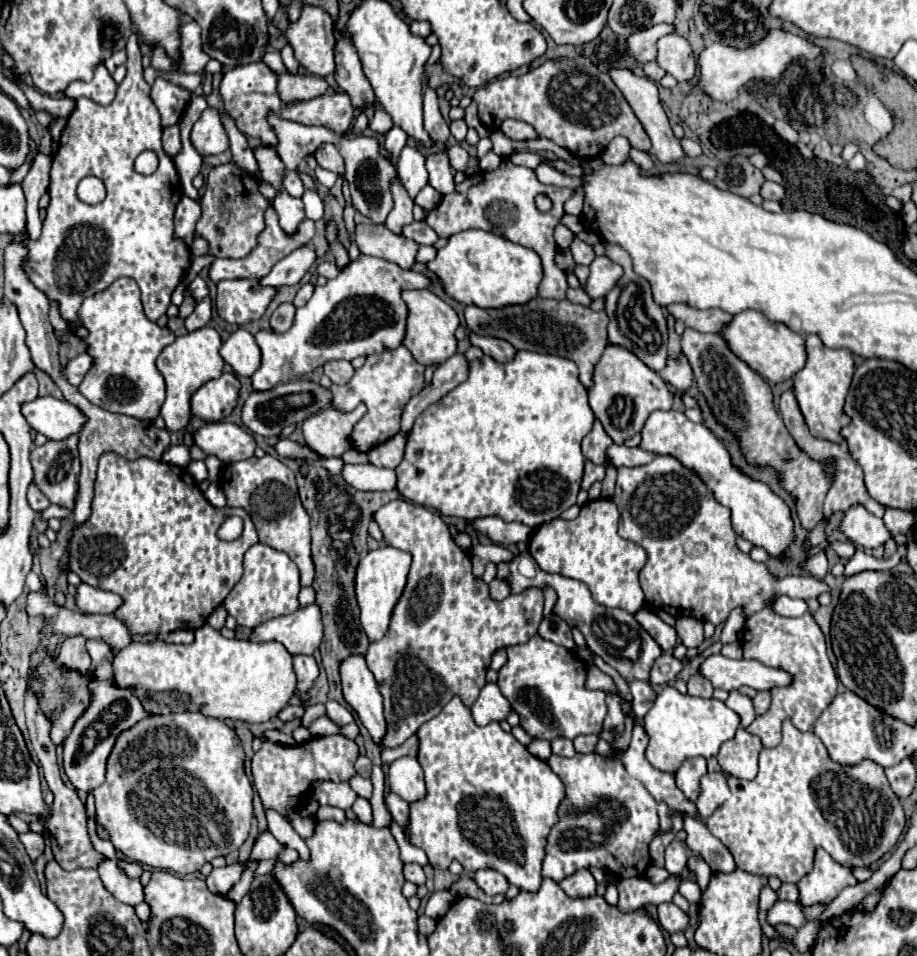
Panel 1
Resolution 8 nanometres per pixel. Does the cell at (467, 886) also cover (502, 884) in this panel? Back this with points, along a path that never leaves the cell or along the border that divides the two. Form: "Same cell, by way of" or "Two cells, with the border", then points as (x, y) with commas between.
Two cells, with the border (474, 878), (474, 881), (476, 881), (476, 883), (480, 886), (480, 889), (484, 891), (484, 893), (487, 893), (488, 895), (506, 894)

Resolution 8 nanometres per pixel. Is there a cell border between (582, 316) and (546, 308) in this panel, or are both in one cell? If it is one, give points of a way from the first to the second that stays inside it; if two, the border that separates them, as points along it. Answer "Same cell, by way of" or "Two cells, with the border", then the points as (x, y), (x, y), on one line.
Same cell, by way of (564, 318)

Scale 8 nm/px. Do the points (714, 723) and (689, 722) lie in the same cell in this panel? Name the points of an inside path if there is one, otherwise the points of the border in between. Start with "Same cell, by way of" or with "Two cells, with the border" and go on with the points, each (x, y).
Same cell, by way of (702, 722)

